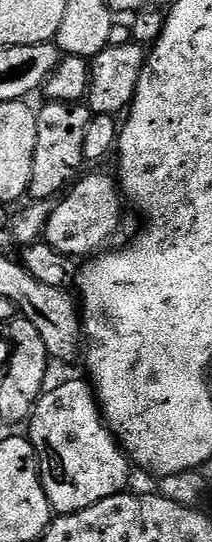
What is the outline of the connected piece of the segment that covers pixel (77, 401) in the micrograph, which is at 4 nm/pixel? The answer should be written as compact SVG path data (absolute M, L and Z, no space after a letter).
M85 379L82 380L66 380L54 389L51 387L43 391L38 405L34 407L34 414L28 421L28 438L38 455L38 469L42 475L44 492L48 494L51 509L64 516L88 506L96 506L96 502L104 502L104 498L112 498L118 492L127 491L129 484L126 483L130 480L130 468L132 469L130 457L123 452L121 444L102 419L91 385Z

